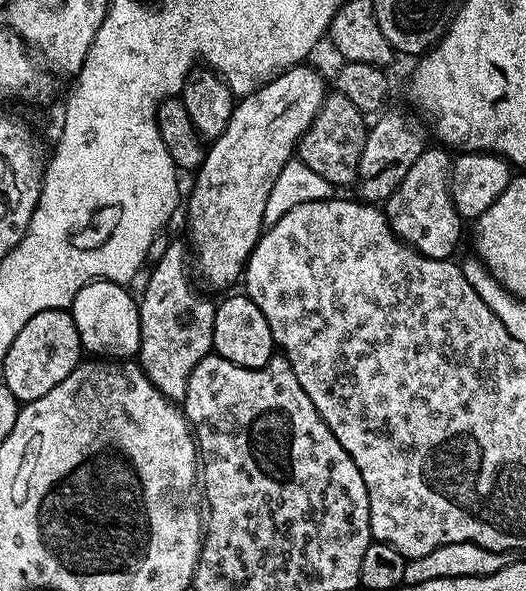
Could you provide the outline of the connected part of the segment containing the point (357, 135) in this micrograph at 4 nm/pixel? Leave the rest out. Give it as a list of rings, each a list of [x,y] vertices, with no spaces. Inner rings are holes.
[[[333,90],[331,93],[325,94],[323,107],[320,108],[304,135],[300,137],[298,144],[299,162],[303,163],[307,170],[318,173],[318,177],[325,179],[326,182],[337,188],[344,187],[347,183],[355,184],[358,179],[362,149],[366,145],[366,137],[369,132],[366,123],[364,127],[364,119],[366,119],[365,112],[359,111],[341,91]]]

